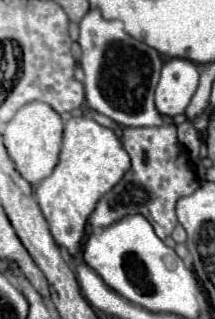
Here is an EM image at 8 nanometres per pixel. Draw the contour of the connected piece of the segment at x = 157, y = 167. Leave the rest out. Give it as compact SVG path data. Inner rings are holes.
M163 116L163 126L153 128L123 128L121 144L131 158L131 170L115 184L95 206L89 218L91 226L107 228L125 216L145 216L159 238L167 238L175 224L175 204L181 196L193 194L199 188L197 172L193 170L187 150L177 140L177 126L171 116Z

